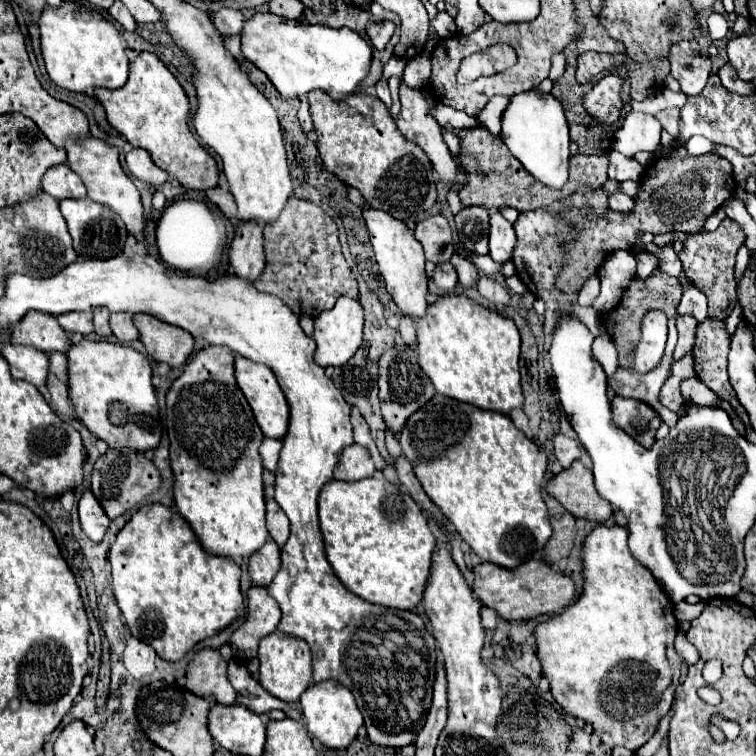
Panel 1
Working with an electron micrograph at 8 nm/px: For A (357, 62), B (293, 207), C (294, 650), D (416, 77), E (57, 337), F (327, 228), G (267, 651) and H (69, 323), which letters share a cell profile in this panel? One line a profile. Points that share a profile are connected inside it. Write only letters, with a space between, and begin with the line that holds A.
A
B F
C G
D
E
H

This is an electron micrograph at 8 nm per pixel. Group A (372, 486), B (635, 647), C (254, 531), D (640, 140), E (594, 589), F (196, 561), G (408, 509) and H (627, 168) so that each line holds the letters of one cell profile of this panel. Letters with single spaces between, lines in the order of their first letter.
A G
B E
C
D
F
H

